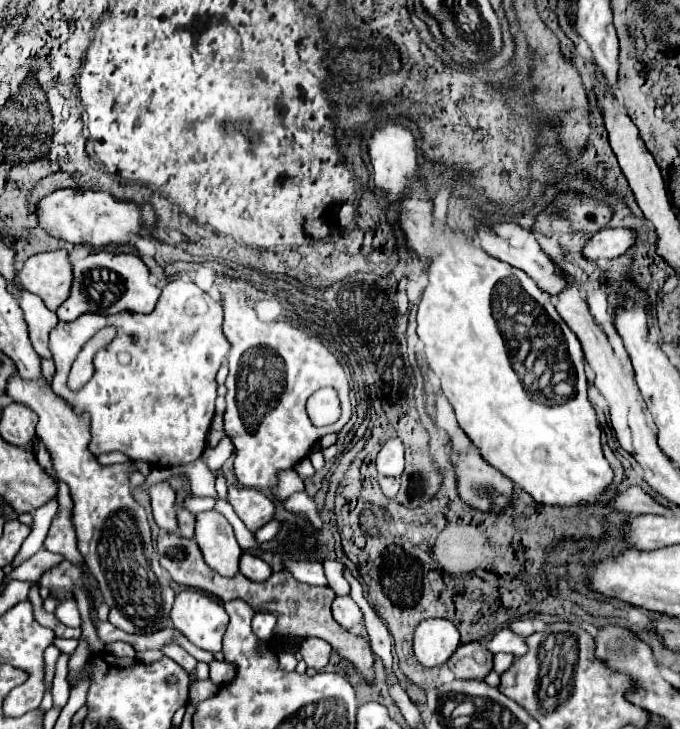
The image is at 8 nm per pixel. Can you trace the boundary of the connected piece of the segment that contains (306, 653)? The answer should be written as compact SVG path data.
M305 638L299 646L299 654L305 660L305 664L309 668L321 670L325 668L325 664L329 662L329 654L331 654L331 644L321 640L321 638Z

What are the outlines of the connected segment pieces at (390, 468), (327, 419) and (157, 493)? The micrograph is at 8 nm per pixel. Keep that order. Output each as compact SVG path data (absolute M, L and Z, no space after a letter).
M389 438L381 452L377 454L377 470L381 476L397 478L403 474L403 442L399 438Z
M323 388L317 390L309 400L307 400L307 412L313 422L313 426L327 426L333 424L339 418L339 398L335 390Z
M159 482L157 486L147 490L153 504L153 518L157 526L165 532L177 532L177 504L175 504L175 492L167 482Z

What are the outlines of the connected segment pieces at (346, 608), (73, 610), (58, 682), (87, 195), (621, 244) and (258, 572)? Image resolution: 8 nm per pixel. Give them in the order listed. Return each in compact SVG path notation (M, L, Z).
M343 596L343 598L335 598L333 600L333 618L335 622L339 622L345 630L353 628L355 624L361 622L361 610L359 606L351 600L351 596Z
M59 594L61 604L55 610L55 616L71 628L79 628L81 626L81 618L79 618L79 610L77 610L77 602L73 600L71 594Z
M61 654L55 662L55 676L53 676L51 694L53 694L53 706L57 706L57 708L63 708L67 704L67 698L69 698L69 684L67 684L69 666L67 664L69 664L67 654Z
M59 188L49 196L41 198L35 212L39 226L45 226L47 234L71 244L89 244L95 248L107 244L129 244L131 234L147 236L155 226L155 212L151 206L135 206L131 202L117 202L109 192L95 190L73 190Z
M605 228L597 232L583 248L583 258L595 262L599 258L619 258L623 256L635 242L637 234L625 228Z
M243 554L241 558L241 574L245 574L253 582L265 582L271 576L269 564L251 554Z

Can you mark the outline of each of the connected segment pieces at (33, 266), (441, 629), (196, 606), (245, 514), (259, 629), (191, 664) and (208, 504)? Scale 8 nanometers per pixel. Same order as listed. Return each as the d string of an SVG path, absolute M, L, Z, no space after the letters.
M65 250L31 256L23 270L15 276L15 284L19 284L19 288L37 294L53 312L63 300L67 300L71 280L73 272Z
M443 618L421 620L413 632L413 652L423 666L441 666L459 646L459 630Z
M183 590L175 598L171 620L191 644L209 652L221 652L229 616L219 602L195 590Z
M231 486L227 488L227 502L233 506L235 514L245 522L251 532L267 524L275 512L273 500L257 488Z
M255 614L253 616L253 622L251 622L251 630L257 638L271 638L273 634L273 628L275 628L275 622L277 618L273 614Z
M169 642L169 644L165 644L163 648L161 648L161 652L167 656L167 658L171 658L171 660L175 660L179 666L183 666L185 670L187 670L187 674L189 674L189 686L193 684L193 670L195 670L195 664L197 664L197 660L191 656L191 654L187 654L177 642Z
M187 494L187 496L179 502L179 506L185 506L185 508L191 510L193 514L199 514L199 512L205 512L205 510L213 510L215 500L213 500L213 498L195 498L195 496Z

